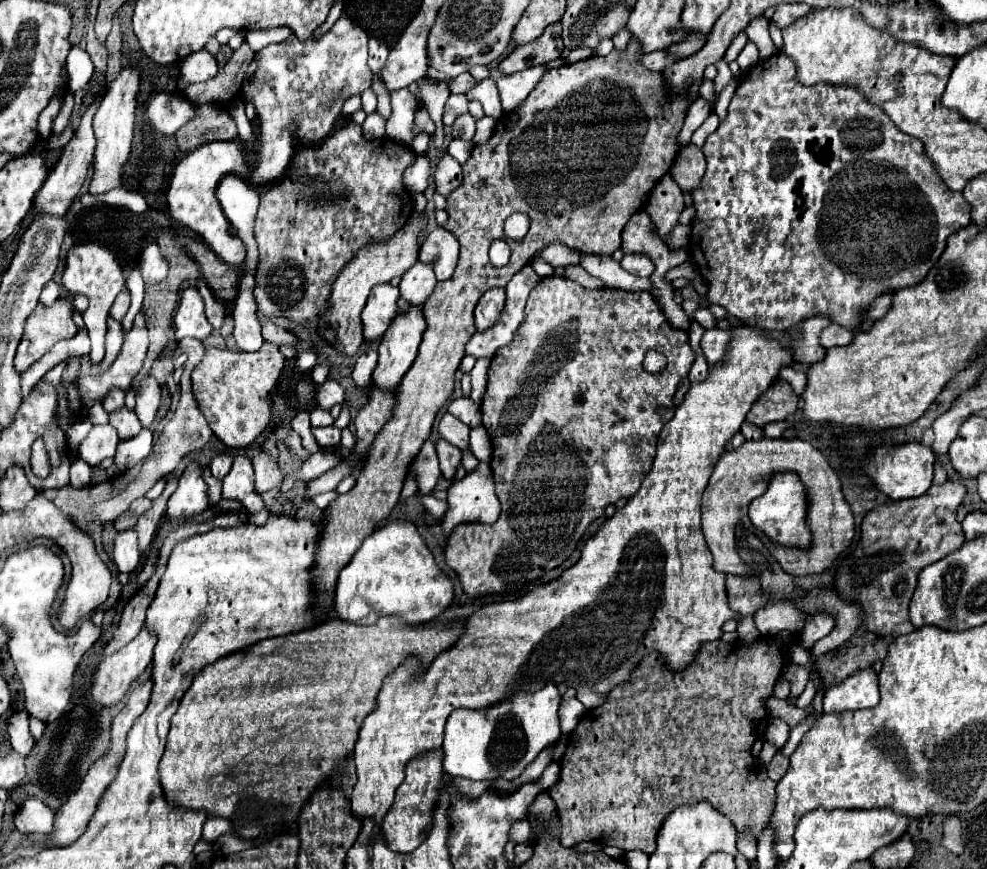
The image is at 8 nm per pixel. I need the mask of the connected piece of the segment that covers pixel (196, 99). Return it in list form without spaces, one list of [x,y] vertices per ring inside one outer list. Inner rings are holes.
[[[243,43],[233,53],[229,63],[225,63],[225,67],[217,73],[217,77],[213,77],[207,83],[185,85],[183,95],[193,103],[205,103],[205,101],[223,101],[225,103],[225,101],[237,97],[241,91],[241,83],[247,73],[247,67],[255,55],[256,53],[249,45]]]

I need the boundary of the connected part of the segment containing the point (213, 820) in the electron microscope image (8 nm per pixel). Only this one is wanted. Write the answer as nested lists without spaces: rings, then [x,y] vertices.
[[[207,817],[205,829],[203,829],[203,839],[205,841],[215,841],[217,837],[225,834],[234,834],[233,823],[229,819],[221,817]]]

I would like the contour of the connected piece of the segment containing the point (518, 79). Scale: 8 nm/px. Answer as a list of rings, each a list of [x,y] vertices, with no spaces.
[[[557,58],[545,65],[538,65],[525,69],[523,73],[517,75],[505,75],[497,81],[499,97],[503,103],[503,111],[513,111],[519,107],[521,101],[527,99],[529,93],[542,79],[546,71],[565,65],[567,62],[563,58]]]

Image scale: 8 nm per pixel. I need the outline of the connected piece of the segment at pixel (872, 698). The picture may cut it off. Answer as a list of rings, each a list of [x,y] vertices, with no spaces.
[[[873,669],[857,671],[839,687],[831,687],[825,691],[823,711],[825,713],[843,713],[843,711],[857,711],[869,709],[879,701],[877,689],[877,673]]]

